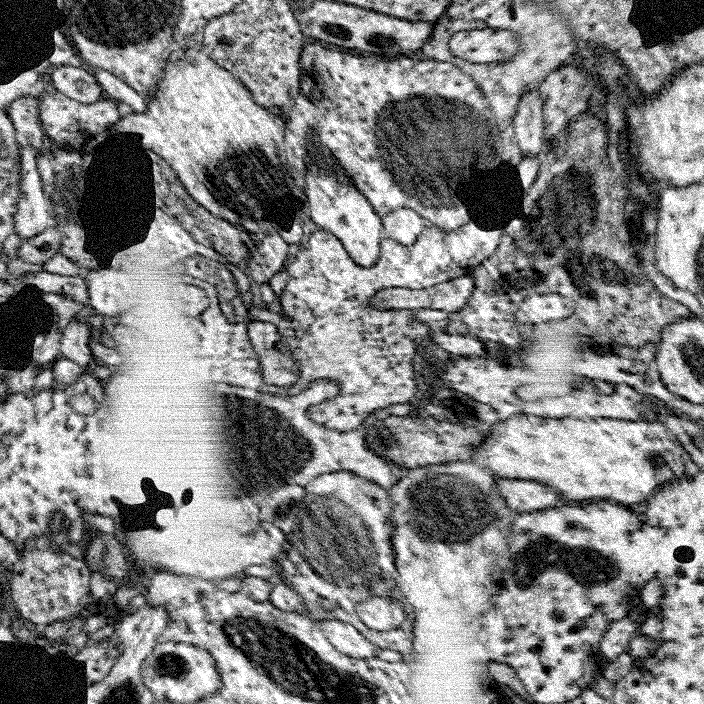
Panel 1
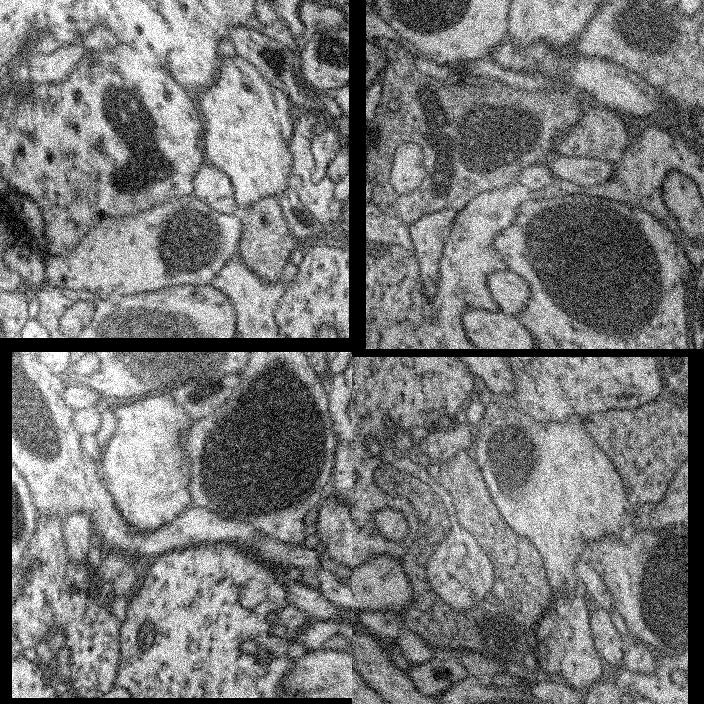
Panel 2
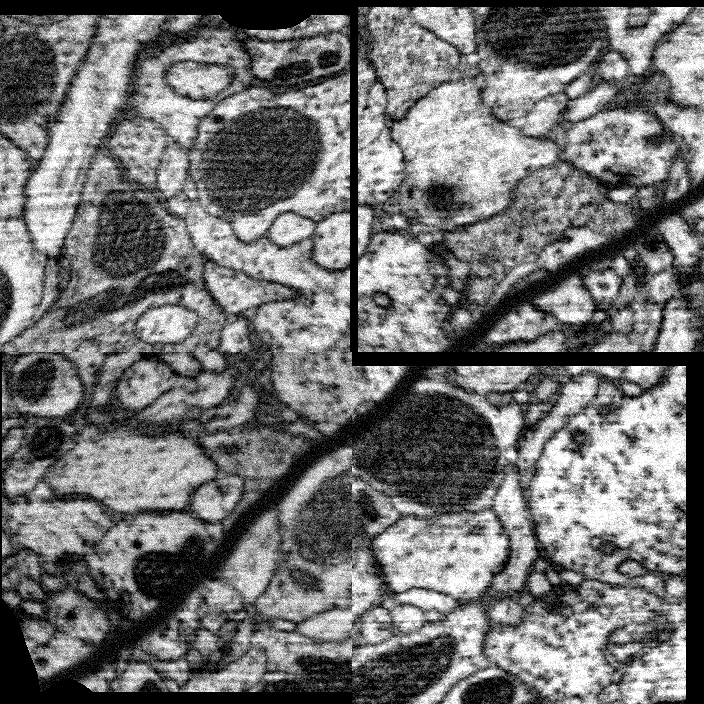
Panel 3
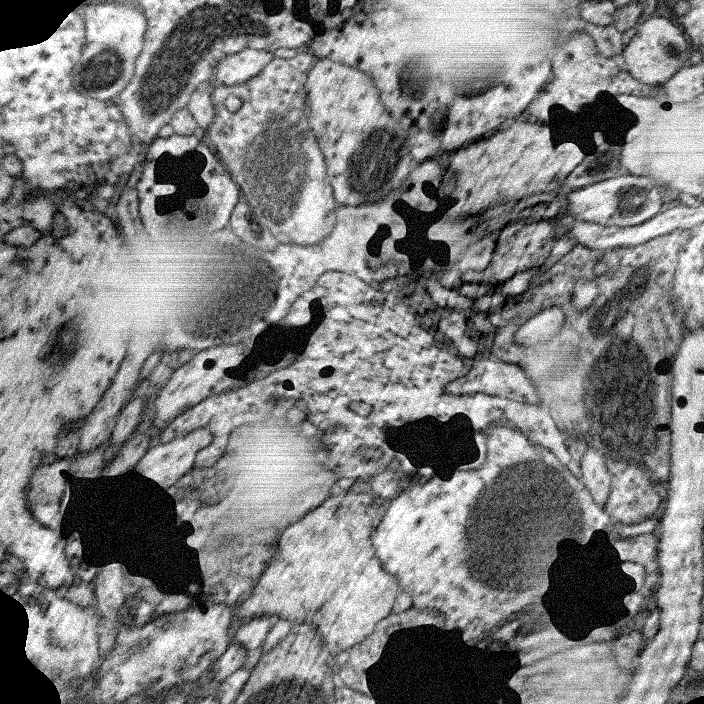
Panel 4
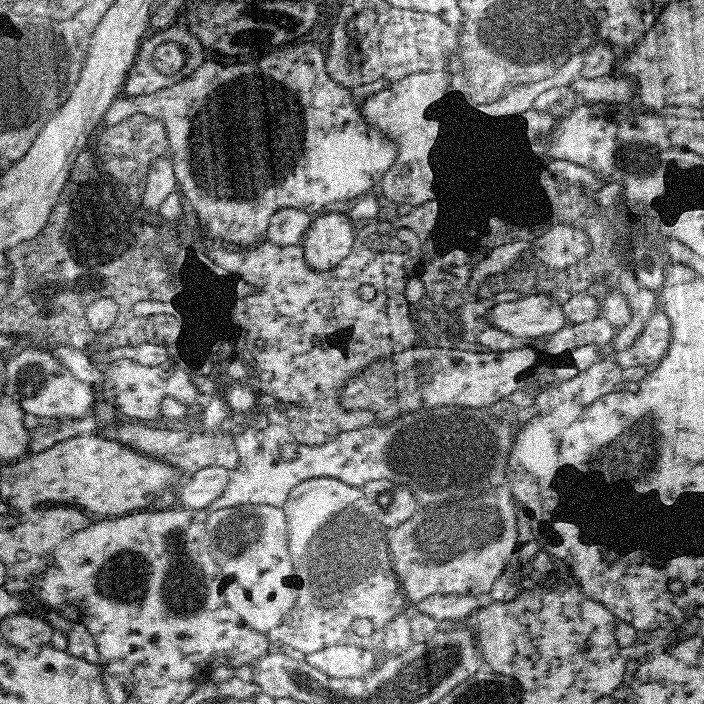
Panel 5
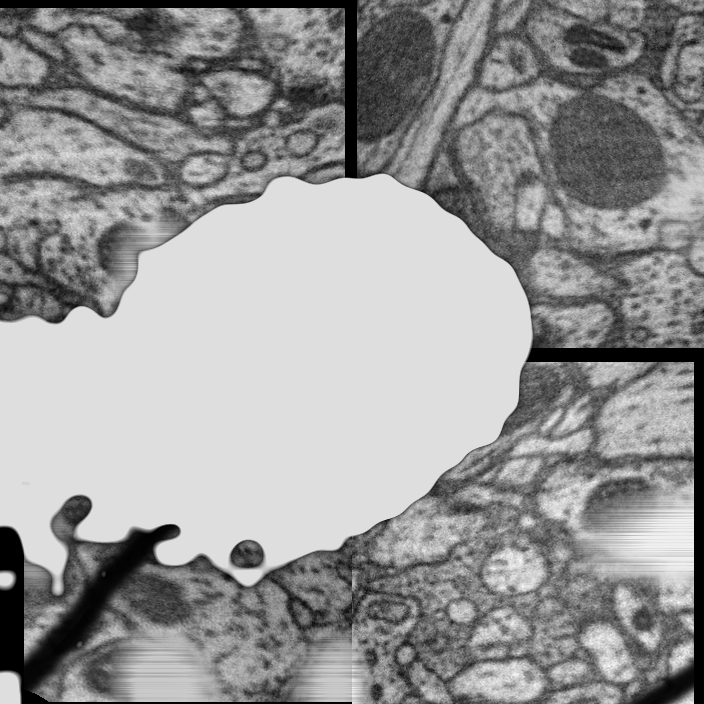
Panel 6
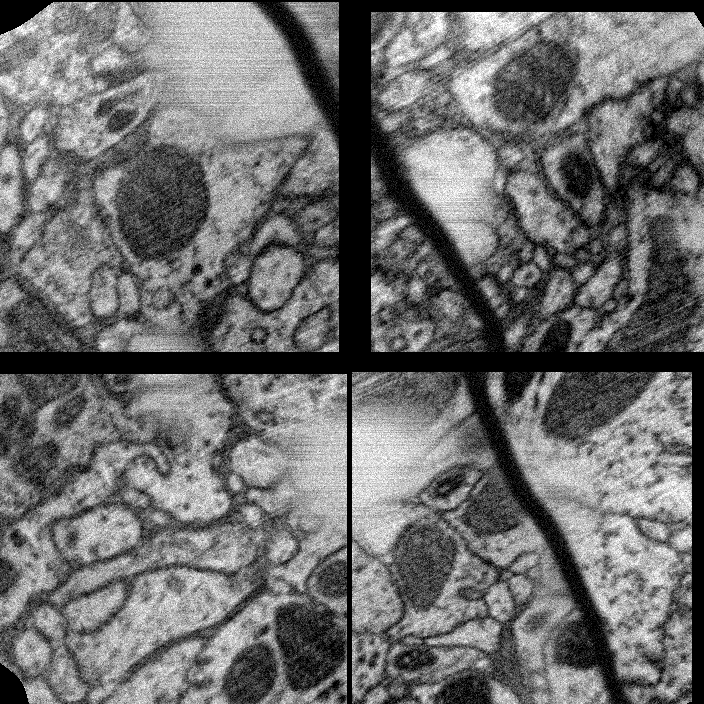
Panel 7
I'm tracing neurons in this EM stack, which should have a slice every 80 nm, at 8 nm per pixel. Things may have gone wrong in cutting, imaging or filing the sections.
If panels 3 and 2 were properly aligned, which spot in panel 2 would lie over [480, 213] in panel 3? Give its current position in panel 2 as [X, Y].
[496, 483]

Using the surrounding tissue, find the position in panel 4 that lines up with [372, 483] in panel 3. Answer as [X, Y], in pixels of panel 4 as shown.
[253, 245]

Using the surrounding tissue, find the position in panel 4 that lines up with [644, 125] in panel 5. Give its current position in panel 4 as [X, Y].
[145, 678]

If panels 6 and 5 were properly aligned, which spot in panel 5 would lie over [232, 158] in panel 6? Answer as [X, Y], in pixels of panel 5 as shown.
[227, 470]

